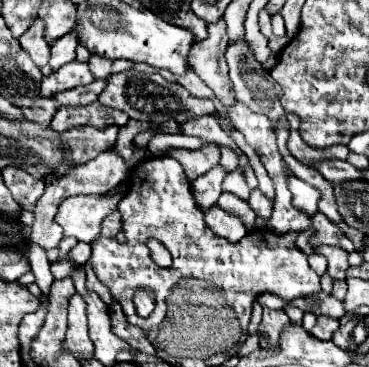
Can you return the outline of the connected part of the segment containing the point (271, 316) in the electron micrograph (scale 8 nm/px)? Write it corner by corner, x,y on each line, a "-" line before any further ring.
264,309
264,317
262,317
258,333
266,335
266,339
262,339
260,347
264,347
264,345
276,345
280,333
284,329
284,325
288,325
288,323
290,323
290,319
288,319
288,315
282,309
278,309
278,311

